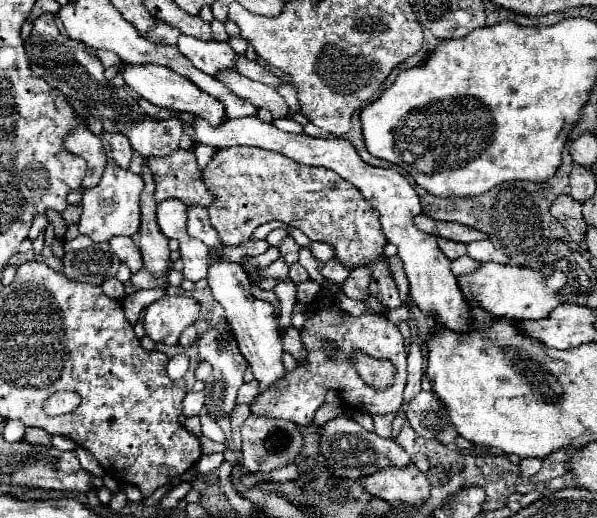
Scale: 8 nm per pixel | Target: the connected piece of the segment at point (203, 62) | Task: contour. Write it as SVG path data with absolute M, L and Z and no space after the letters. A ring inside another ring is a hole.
M180 34L176 46L198 70L210 76L214 76L222 68L234 68L236 52L230 48L228 42L216 42L216 40L202 42L198 38Z

